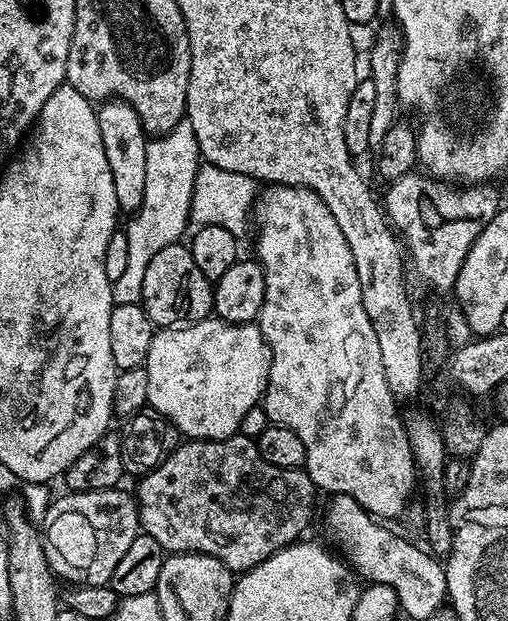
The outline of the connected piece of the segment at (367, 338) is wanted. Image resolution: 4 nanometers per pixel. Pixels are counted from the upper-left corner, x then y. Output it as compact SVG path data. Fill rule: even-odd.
M282 183L269 185L256 196L252 205L252 222L257 222L257 252L255 258L261 264L265 274L265 296L259 316L259 326L263 337L269 342L271 349L271 373L265 386L263 396L263 408L265 407L266 420L269 423L278 423L281 427L291 429L291 433L299 433L303 441L303 449L307 449L304 474L307 473L308 482L314 483L318 492L329 491L330 496L346 495L368 511L370 515L381 521L390 521L396 515L405 511L409 503L409 494L413 486L418 486L419 472L416 463L413 462L411 445L405 432L403 415L397 412L398 400L394 399L391 389L387 385L387 377L383 373L383 357L379 357L379 340L375 337L375 329L371 329L371 317L367 317L367 309L363 309L363 297L359 289L359 273L355 273L355 261L351 257L351 249L347 245L347 237L339 229L331 209L319 197L319 193L312 191L310 187L288 187Z

